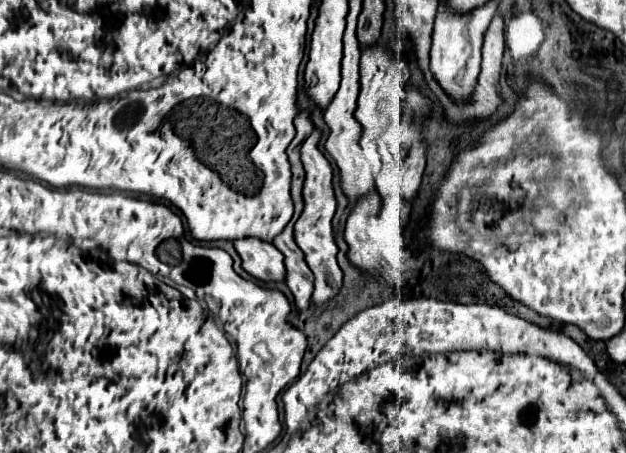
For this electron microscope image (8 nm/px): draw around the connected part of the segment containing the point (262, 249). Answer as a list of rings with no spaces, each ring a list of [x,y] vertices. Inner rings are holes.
[[[234,241],[238,255],[242,257],[242,267],[256,279],[264,283],[284,283],[286,281],[286,267],[284,255],[266,241]]]

